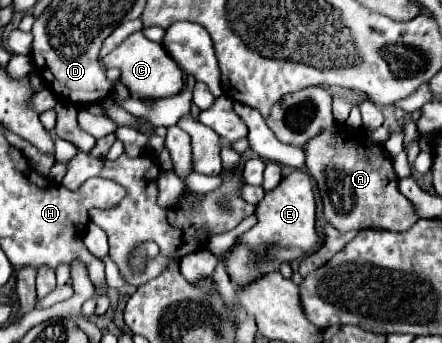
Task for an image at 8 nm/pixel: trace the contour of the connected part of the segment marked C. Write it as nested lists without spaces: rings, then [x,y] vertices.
[[[142,31],[132,33],[122,45],[102,59],[104,67],[118,67],[120,81],[128,87],[134,99],[164,99],[178,95],[184,89],[184,73],[174,63],[174,59],[164,51],[162,43],[154,43],[142,35]]]

